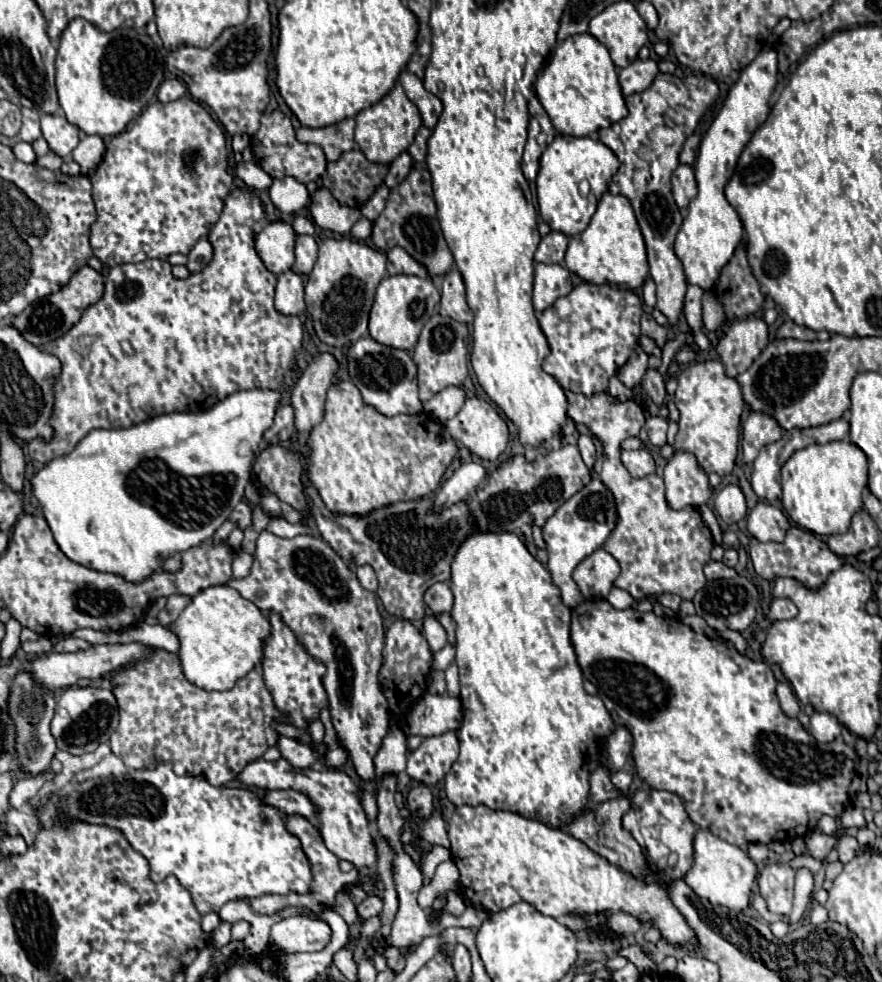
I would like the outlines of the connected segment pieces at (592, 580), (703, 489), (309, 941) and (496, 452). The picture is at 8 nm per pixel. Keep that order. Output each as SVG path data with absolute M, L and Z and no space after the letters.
M605 549L585 557L573 571L573 581L585 599L607 597L619 575L619 563Z
M675 449L673 457L667 459L663 479L667 489L667 503L673 509L683 509L687 505L701 507L711 499L707 473L697 465L693 453Z
M285 917L271 927L269 945L277 953L321 951L331 939L331 929L321 919Z
M469 397L469 399L465 399L465 405L461 407L461 411L453 419L443 423L441 437L443 439L453 439L459 447L467 447L479 459L495 461L507 447L509 429L507 429L505 419L497 413L497 409L491 403L487 403L483 399L477 399L477 397Z

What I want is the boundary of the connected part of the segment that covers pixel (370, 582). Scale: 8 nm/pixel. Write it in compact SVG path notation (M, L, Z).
M363 565L363 567L357 567L355 573L357 573L357 579L359 579L361 587L365 587L367 591L377 591L377 577L375 577L373 567Z

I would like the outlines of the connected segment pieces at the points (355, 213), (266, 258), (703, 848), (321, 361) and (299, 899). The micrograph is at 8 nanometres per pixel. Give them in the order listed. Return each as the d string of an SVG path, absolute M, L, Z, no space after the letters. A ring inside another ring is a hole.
M317 189L311 195L309 211L313 215L313 221L319 227L331 229L339 235L347 235L351 231L351 227L361 219L359 209L347 209L345 205L339 205L331 197L331 193L327 193L327 189Z
M285 221L269 223L255 241L257 253L261 261L271 269L271 273L279 275L293 267L295 263L295 231Z
M699 829L693 841L695 859L691 871L685 875L685 883L695 891L695 895L707 899L715 907L727 907L731 911L745 911L751 903L753 885L757 879L757 863L737 845L731 845L713 833Z
M317 353L291 391L295 427L299 433L297 447L303 453L307 451L307 433L323 419L325 395L333 383L333 375L337 373L337 369L339 363L331 353Z
M287 815L285 817L285 827L291 835L295 835L299 841L301 841L301 847L303 847L303 853L307 855L309 859L309 865L311 865L311 875L313 875L313 881L311 881L311 891L309 893L289 893L289 895L261 895L261 897L255 897L255 899L249 899L251 903L251 909L253 913L257 915L273 915L275 911L283 909L283 907L301 907L301 909L307 909L311 913L323 913L325 909L331 907L335 901L335 895L339 891L345 889L345 885L359 885L359 869L353 869L349 873L343 873L339 869L339 859L323 845L323 839L319 837L319 831L305 819L305 817L299 817L299 815Z

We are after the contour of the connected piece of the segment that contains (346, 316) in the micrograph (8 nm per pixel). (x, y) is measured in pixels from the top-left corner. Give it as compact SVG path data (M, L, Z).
M349 237L327 239L319 245L319 259L307 277L305 303L313 317L317 337L333 347L347 347L361 337L367 337L367 319L373 305L375 289L387 275L387 257Z

